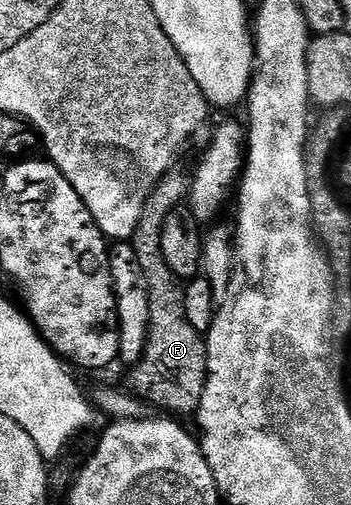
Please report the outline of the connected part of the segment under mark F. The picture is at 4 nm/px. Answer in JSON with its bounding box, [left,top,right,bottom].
[129,171,207,415]

